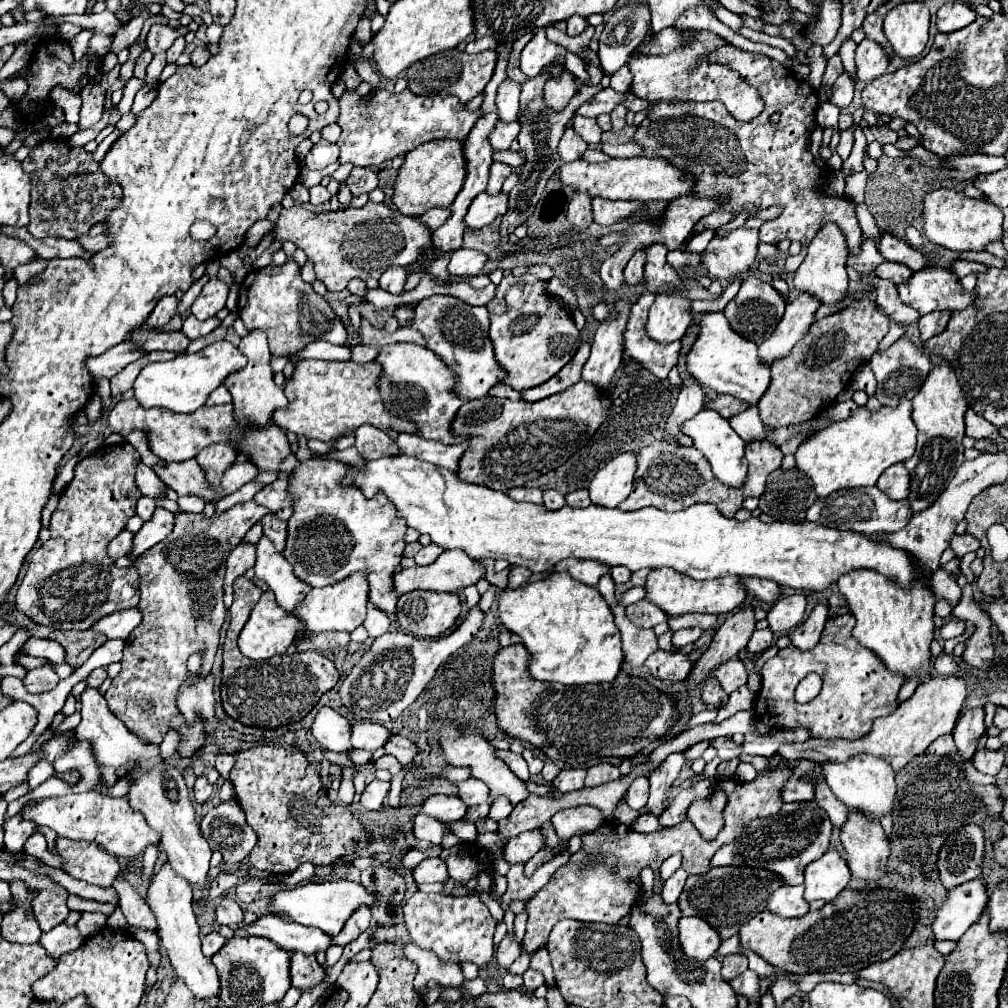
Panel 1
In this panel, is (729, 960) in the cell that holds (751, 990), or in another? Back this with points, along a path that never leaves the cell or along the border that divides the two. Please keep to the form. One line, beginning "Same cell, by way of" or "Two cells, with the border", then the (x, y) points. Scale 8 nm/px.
Two cells, with the border (729, 982), (732, 979), (738, 977), (738, 975), (744, 973), (744, 971), (747, 971), (749, 969)

